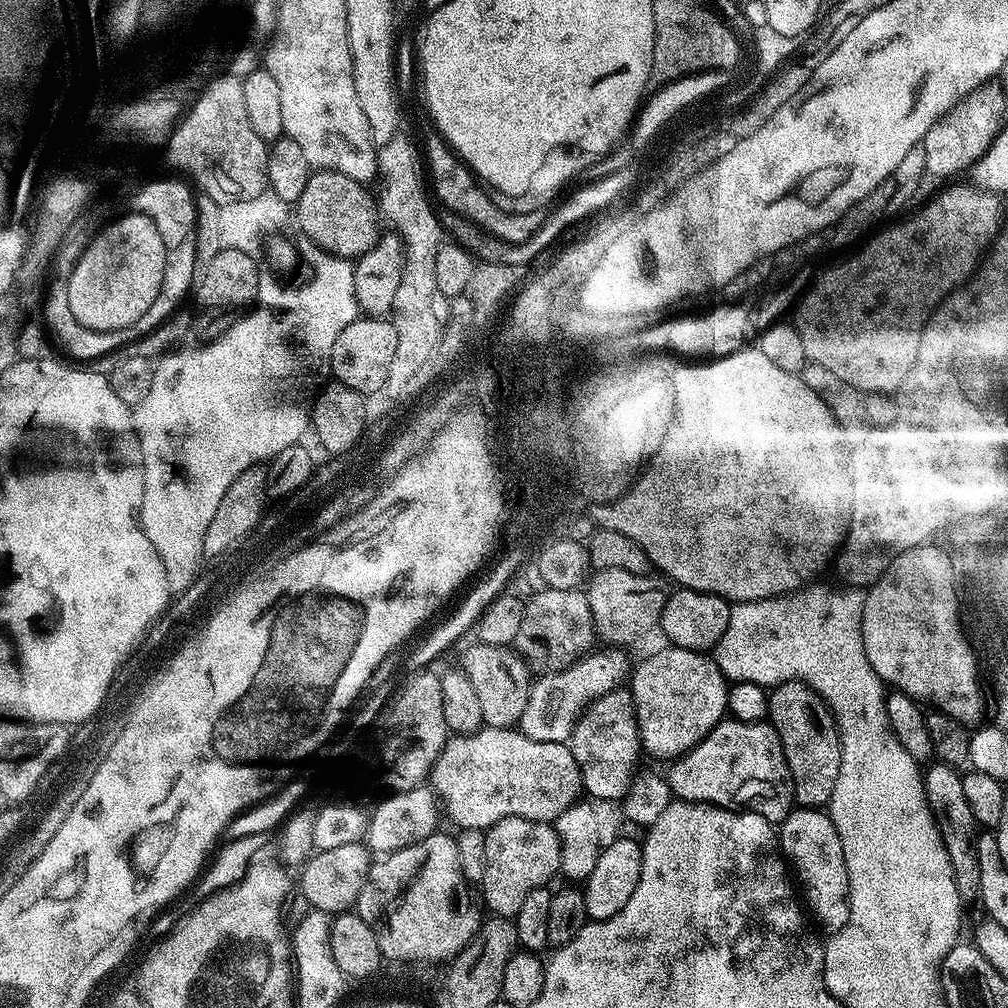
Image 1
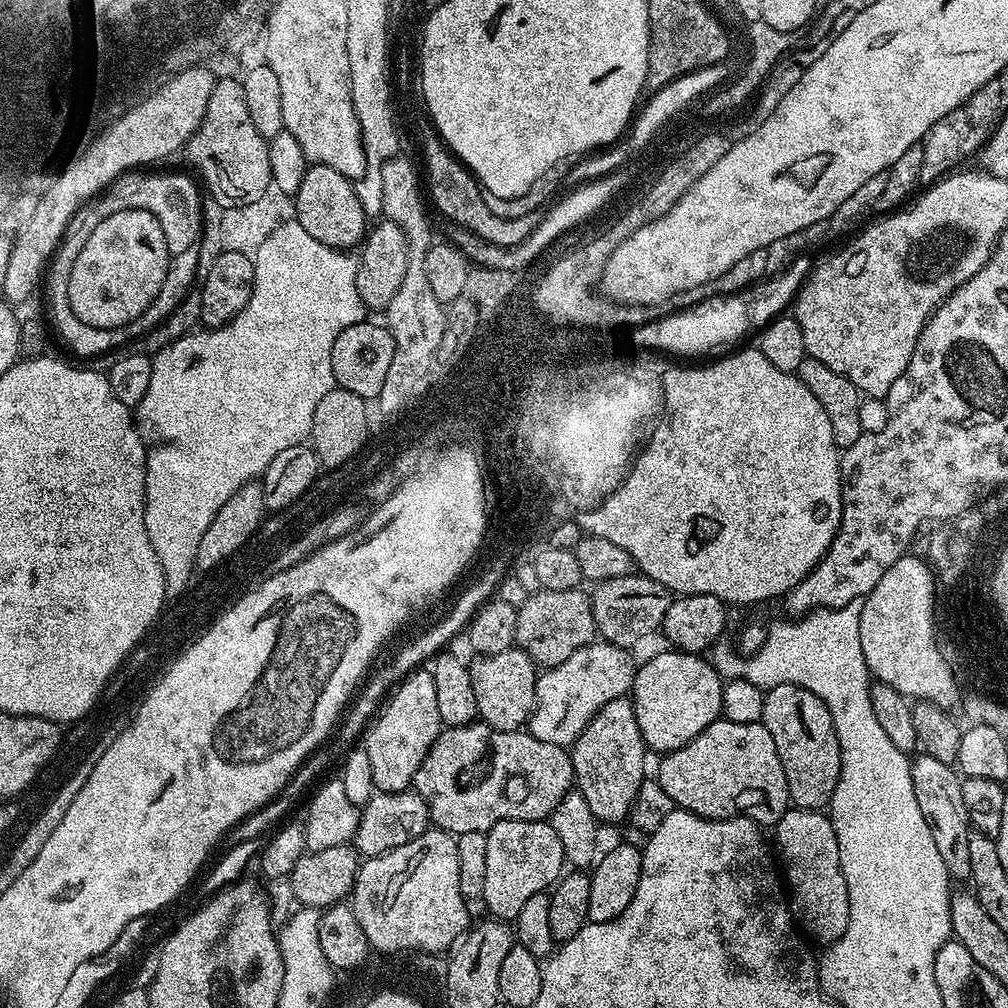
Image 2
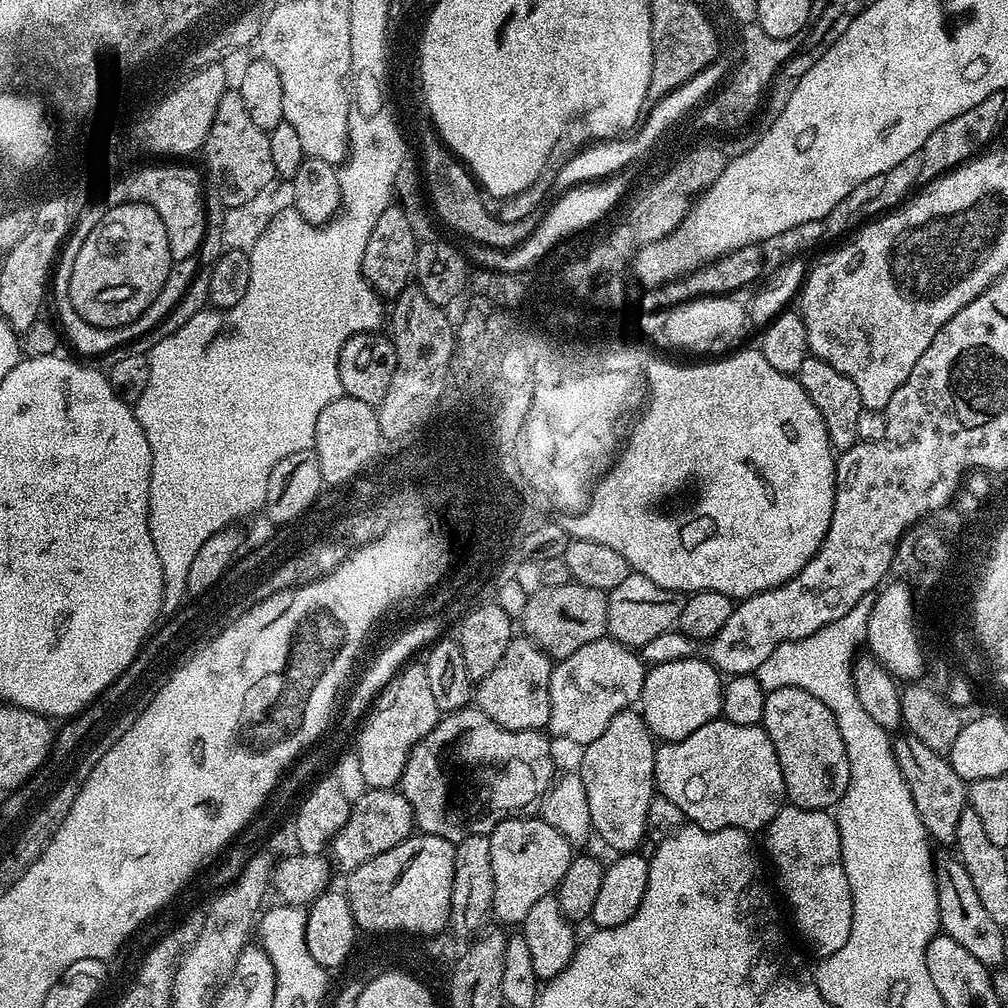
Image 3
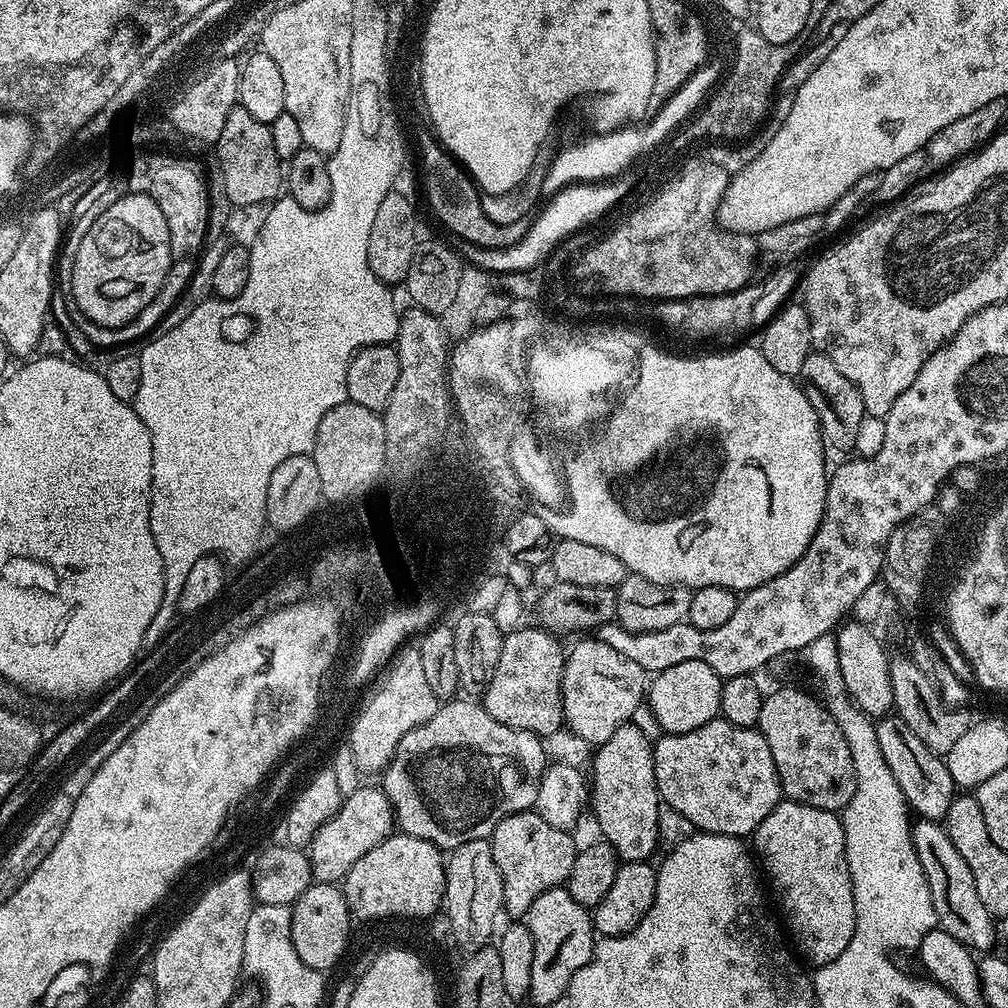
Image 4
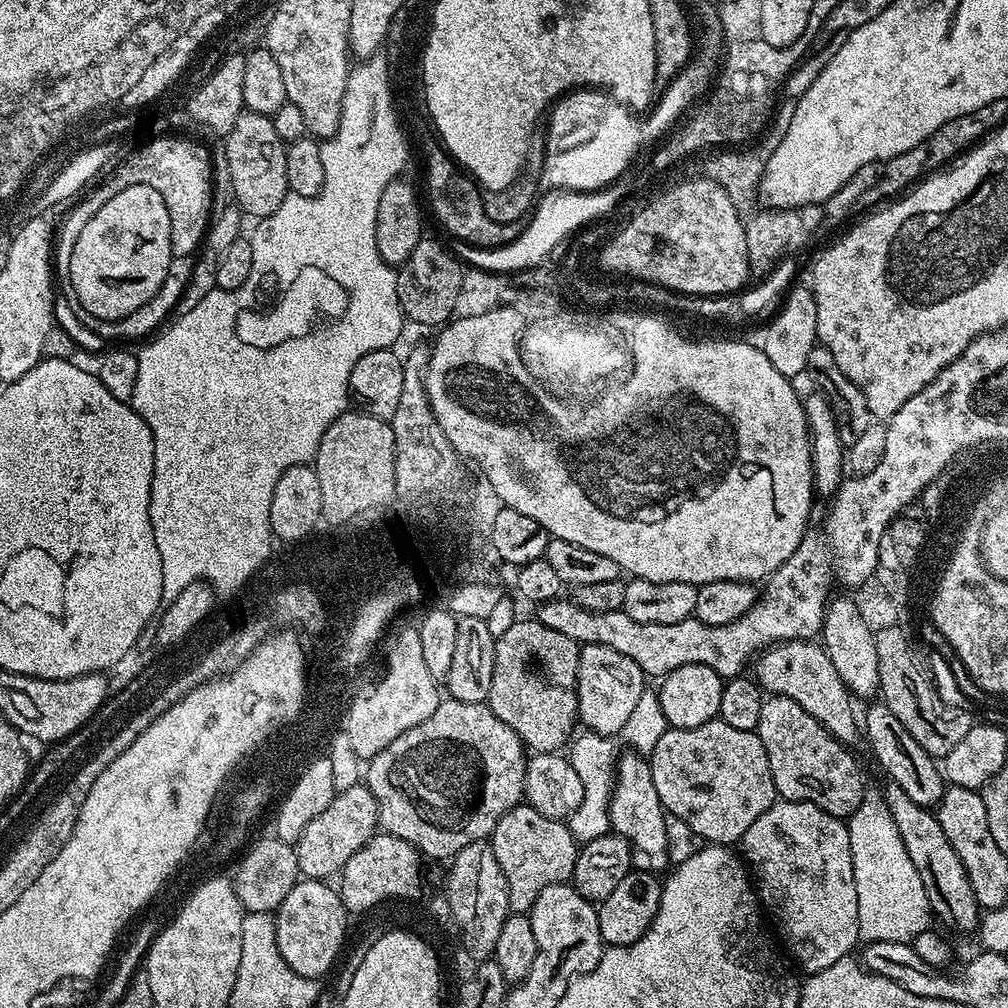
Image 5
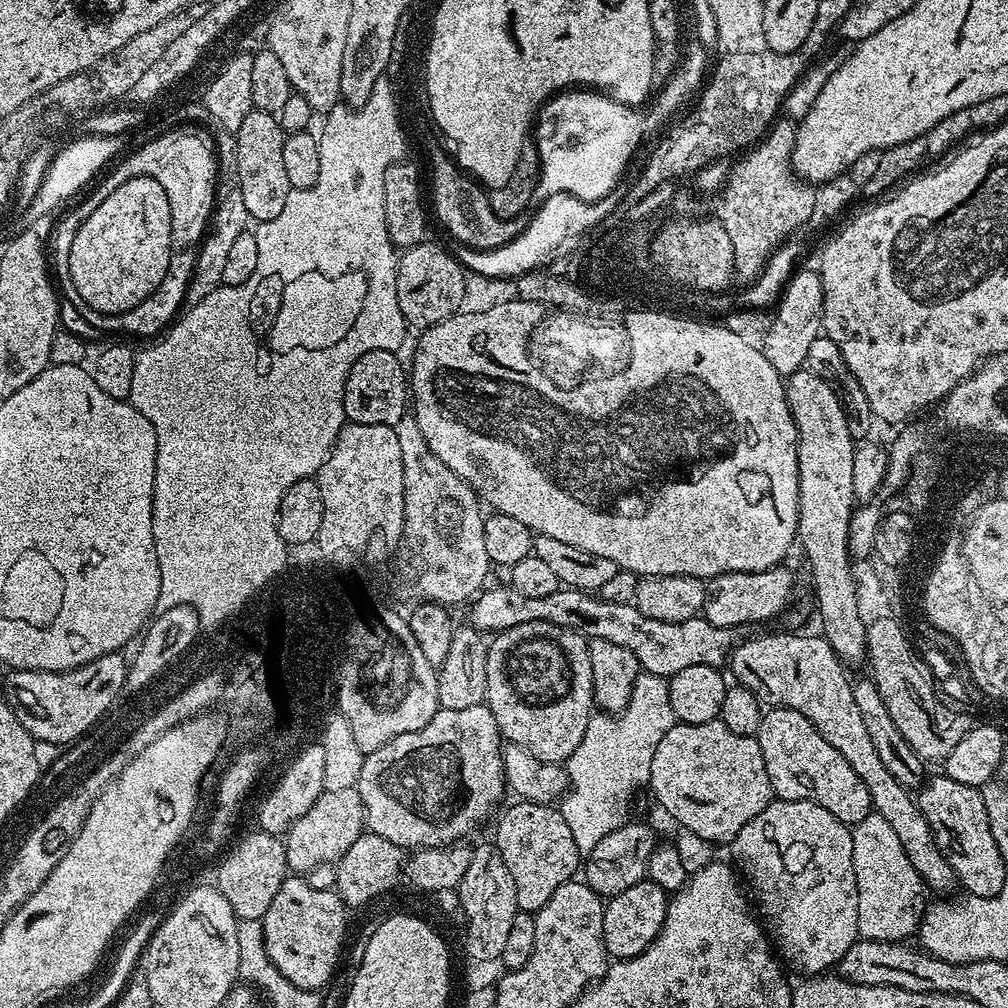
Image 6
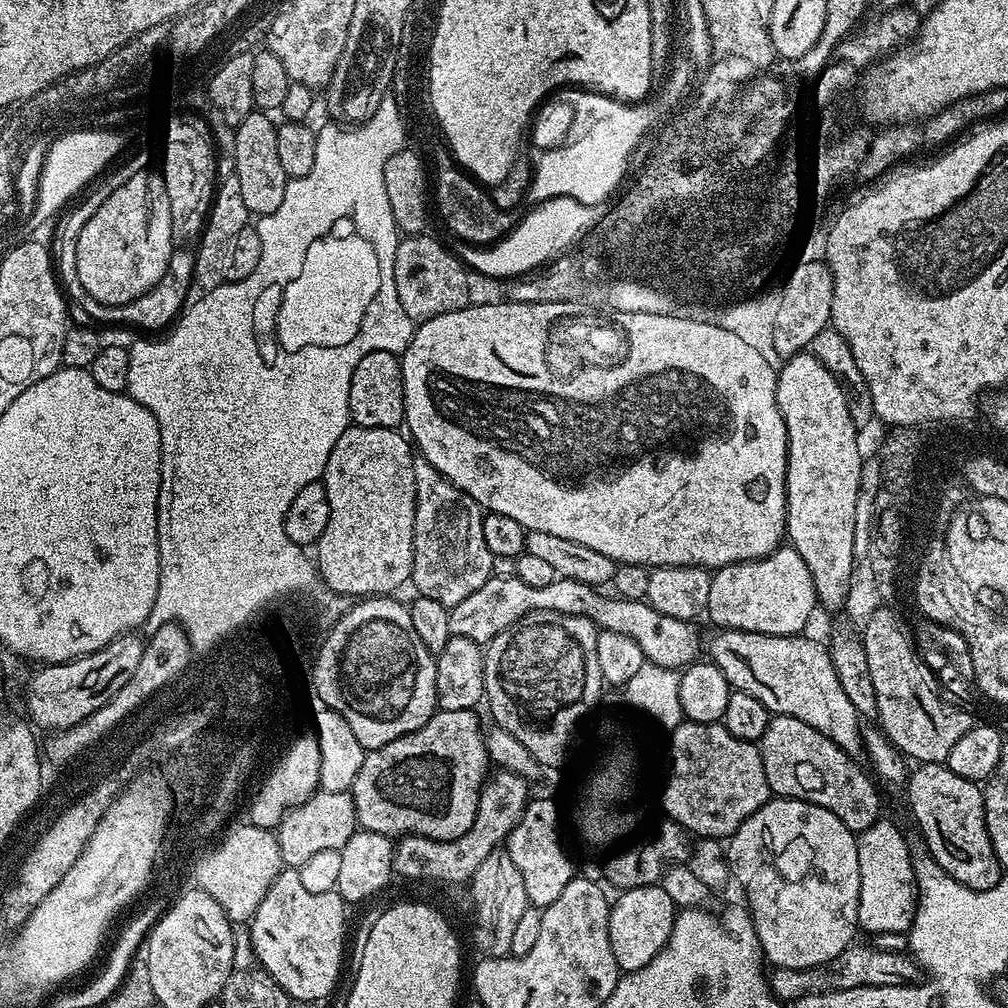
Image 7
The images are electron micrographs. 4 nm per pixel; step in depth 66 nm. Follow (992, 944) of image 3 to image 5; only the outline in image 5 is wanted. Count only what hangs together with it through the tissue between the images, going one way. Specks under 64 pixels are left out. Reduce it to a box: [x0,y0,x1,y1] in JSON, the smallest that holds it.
[882,782,982,933]

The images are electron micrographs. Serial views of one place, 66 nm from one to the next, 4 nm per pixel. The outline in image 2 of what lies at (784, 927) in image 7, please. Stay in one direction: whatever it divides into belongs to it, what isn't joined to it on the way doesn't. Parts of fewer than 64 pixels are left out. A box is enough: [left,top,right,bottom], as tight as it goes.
[774,806,850,945]

